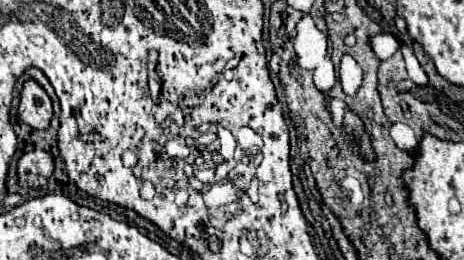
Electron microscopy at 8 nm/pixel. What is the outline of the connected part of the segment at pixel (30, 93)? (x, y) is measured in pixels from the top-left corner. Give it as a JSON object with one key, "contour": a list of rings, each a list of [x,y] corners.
{"contour":[[[33,80],[25,82],[23,86],[21,104],[19,104],[19,120],[39,130],[47,130],[51,126],[51,120],[53,120],[51,98]]]}

